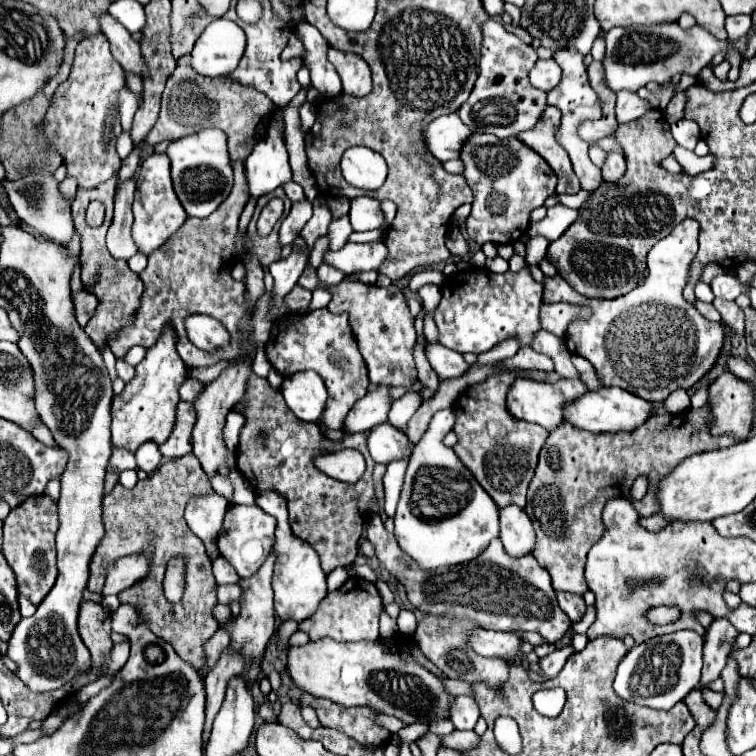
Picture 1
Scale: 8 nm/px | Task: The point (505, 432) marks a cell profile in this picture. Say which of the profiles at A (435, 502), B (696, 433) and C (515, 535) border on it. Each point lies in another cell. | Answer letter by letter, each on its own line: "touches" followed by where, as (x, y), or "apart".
A: touches (475, 478)
B: touches (534, 469)
C: touches (511, 504)

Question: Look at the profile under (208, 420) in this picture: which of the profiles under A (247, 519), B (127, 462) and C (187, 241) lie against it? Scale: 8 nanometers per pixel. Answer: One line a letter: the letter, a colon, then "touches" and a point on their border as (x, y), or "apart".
A: apart
B: apart
C: touches (222, 372)

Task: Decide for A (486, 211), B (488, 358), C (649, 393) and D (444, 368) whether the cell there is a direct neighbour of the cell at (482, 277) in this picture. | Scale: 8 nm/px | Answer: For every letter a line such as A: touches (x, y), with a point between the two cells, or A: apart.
A: apart
B: touches (499, 343)
C: touches (542, 292)
D: touches (451, 348)

